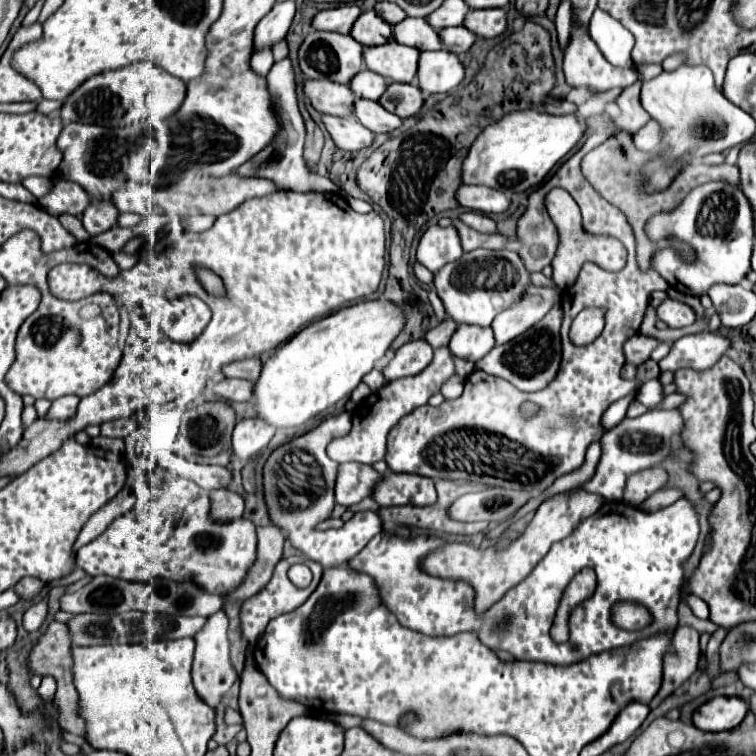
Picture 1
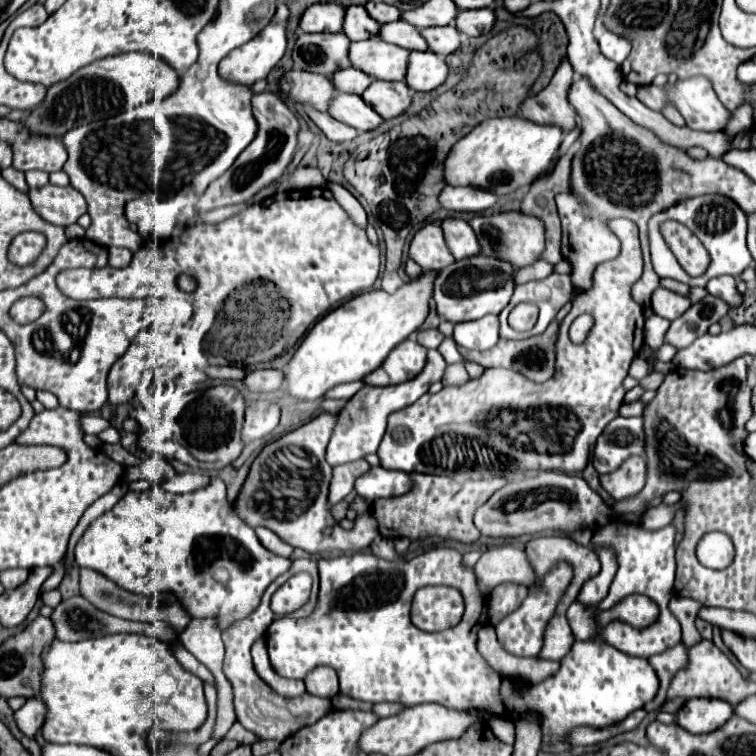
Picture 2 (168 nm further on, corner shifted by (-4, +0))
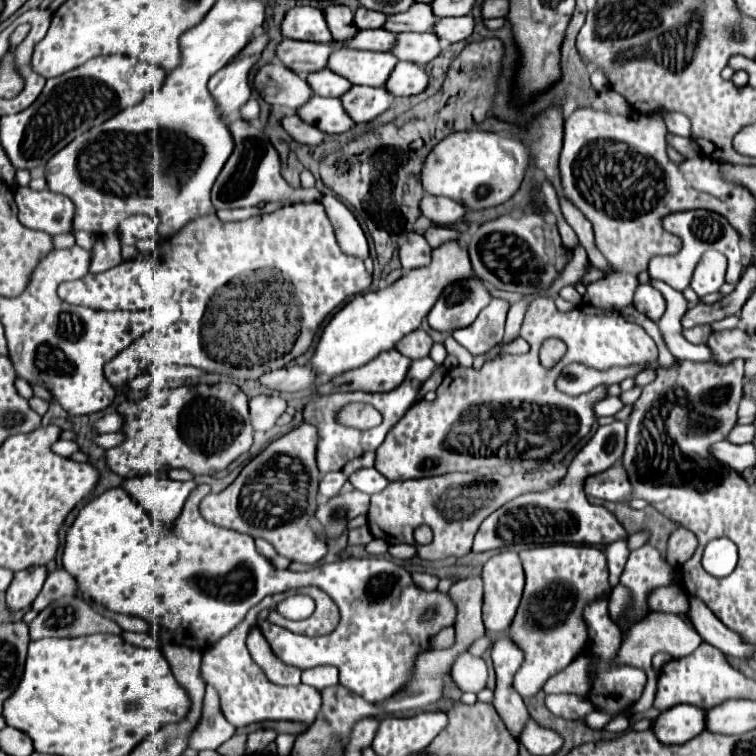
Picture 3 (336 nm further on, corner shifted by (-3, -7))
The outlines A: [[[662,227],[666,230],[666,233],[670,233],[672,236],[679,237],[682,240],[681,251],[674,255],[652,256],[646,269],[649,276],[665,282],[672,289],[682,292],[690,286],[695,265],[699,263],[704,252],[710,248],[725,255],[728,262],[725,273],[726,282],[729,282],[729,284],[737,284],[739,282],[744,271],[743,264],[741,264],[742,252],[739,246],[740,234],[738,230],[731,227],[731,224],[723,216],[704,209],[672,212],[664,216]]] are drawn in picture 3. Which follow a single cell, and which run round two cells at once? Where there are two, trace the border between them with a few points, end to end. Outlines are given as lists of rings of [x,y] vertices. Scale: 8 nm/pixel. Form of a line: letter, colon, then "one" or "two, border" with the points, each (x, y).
A: one

